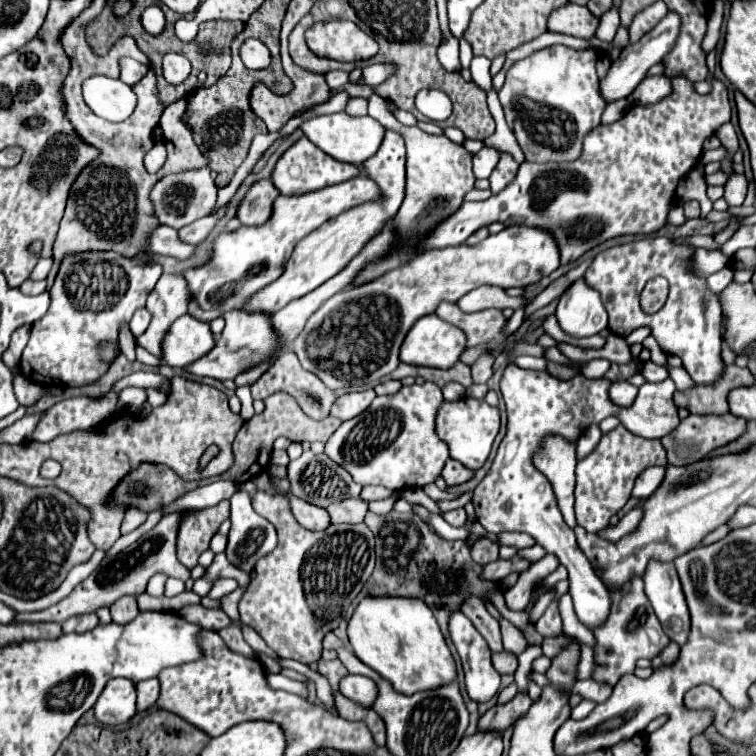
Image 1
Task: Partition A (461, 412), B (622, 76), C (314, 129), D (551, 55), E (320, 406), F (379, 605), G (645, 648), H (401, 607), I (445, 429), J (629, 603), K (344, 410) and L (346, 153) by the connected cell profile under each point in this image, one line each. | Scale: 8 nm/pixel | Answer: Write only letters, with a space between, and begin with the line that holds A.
A I
B
C L
D
E
F H
G J
K

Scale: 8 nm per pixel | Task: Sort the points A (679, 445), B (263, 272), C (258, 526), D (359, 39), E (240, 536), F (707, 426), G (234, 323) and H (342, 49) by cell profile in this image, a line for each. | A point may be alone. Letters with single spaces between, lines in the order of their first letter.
A F
B
C E
D H
G

